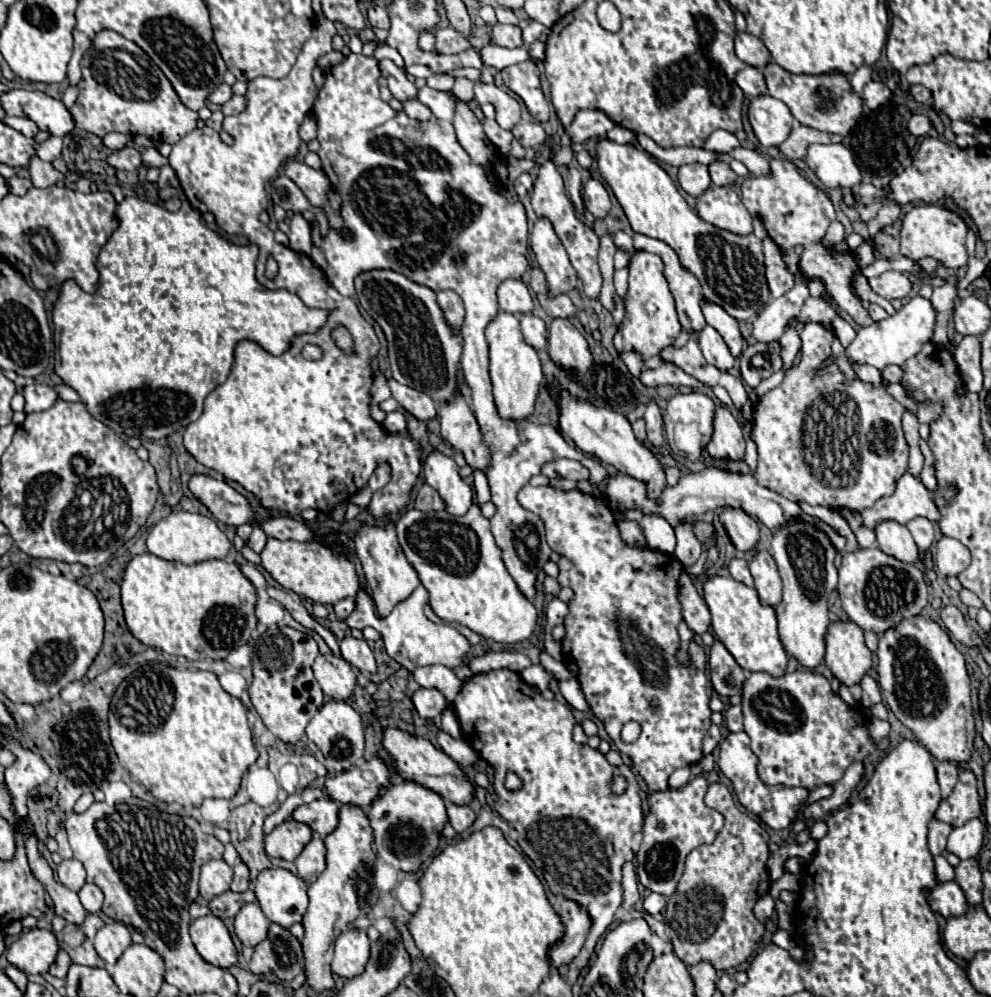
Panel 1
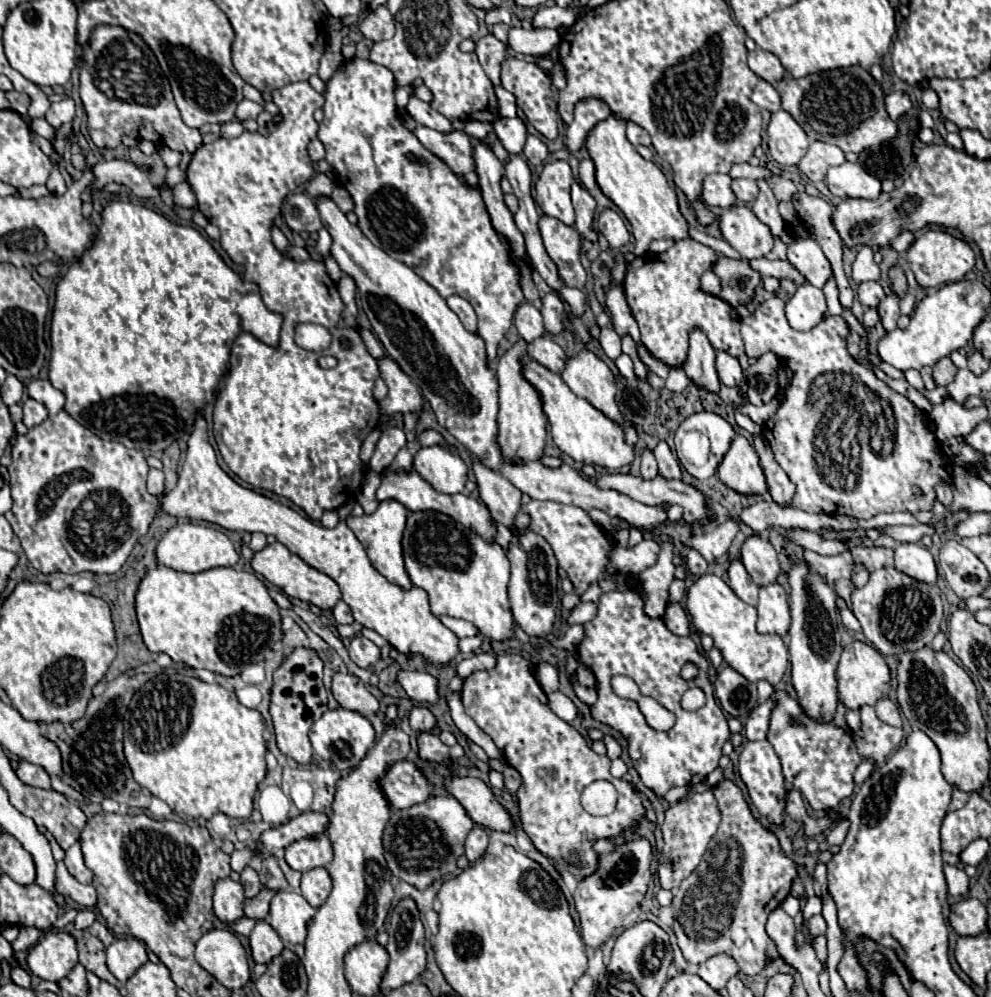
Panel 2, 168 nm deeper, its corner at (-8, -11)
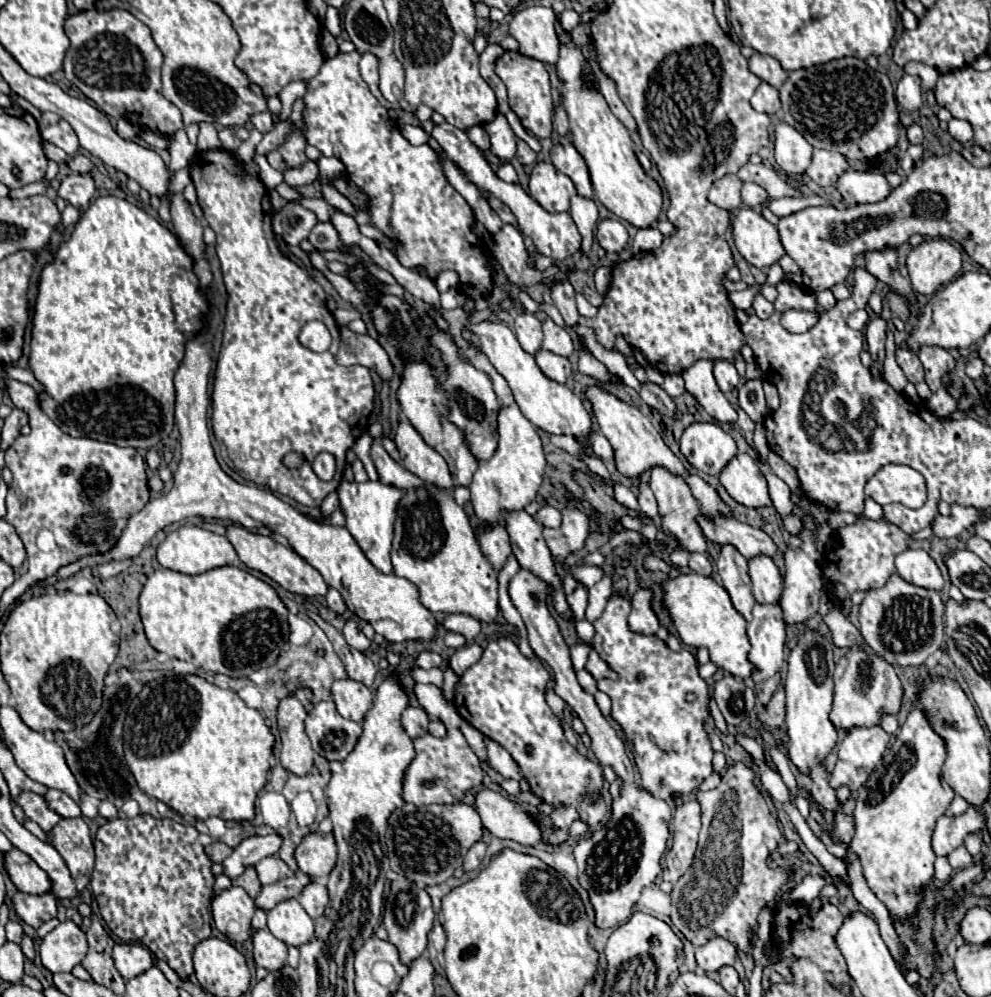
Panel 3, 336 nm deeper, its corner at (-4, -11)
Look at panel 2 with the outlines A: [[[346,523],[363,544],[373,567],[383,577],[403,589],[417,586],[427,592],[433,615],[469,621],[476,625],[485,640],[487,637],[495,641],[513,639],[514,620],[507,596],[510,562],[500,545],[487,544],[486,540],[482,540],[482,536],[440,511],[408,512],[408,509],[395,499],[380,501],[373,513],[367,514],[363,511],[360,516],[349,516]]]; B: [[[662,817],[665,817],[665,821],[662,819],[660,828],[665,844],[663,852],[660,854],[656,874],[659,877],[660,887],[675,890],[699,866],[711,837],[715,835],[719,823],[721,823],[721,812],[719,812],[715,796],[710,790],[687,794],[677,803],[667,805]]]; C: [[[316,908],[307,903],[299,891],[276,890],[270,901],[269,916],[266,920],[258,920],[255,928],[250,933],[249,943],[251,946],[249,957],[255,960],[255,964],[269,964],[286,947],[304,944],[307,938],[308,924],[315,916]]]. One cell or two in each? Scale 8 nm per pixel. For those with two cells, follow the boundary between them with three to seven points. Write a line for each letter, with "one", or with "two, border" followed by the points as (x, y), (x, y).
A: two, border (408, 512), (405, 516), (405, 525), (401, 537), (401, 552), (404, 569), (412, 585)
B: one
C: two, border (267, 919), (268, 924), (287, 946)

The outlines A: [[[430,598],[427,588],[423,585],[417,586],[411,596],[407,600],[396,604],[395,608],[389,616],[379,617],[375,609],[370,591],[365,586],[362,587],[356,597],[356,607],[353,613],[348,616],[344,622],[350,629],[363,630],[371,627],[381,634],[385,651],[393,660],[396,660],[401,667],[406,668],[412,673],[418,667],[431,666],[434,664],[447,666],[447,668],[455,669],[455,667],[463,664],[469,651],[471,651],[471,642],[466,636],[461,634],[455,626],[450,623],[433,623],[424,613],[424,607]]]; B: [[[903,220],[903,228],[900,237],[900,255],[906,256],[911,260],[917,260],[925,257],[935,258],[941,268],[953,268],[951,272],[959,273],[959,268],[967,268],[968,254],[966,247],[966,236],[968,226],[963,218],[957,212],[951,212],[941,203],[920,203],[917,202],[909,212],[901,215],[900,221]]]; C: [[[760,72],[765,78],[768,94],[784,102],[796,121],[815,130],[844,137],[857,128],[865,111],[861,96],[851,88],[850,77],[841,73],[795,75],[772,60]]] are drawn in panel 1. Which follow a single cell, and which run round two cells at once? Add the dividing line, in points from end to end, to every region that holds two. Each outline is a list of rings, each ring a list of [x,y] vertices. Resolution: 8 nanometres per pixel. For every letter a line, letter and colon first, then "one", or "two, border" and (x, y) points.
A: one
B: one
C: one

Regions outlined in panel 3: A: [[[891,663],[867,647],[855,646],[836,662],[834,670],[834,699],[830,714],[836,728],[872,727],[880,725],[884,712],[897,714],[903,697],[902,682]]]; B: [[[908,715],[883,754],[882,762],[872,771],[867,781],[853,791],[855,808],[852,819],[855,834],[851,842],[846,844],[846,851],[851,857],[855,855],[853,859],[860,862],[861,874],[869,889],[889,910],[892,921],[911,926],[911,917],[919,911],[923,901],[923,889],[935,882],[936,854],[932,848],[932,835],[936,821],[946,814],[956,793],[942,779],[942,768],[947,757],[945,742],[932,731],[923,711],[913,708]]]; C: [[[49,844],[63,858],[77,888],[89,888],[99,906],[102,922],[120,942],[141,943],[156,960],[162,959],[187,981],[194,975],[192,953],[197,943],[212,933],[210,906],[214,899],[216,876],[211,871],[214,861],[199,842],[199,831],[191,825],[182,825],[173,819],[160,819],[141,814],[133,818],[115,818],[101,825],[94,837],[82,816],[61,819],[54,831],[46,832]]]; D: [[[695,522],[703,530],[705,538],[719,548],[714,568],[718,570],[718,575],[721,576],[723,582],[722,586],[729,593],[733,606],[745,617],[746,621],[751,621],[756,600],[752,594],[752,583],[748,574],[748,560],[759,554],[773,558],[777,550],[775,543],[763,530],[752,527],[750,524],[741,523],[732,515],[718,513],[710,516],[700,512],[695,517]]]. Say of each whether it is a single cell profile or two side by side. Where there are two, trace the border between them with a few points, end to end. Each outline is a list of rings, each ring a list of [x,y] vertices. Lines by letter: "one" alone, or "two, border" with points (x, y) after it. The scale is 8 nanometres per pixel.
A: one
B: one
C: two, border (92, 837), (91, 845), (93, 847), (94, 862), (89, 887)
D: two, border (718, 547), (731, 545), (747, 560)

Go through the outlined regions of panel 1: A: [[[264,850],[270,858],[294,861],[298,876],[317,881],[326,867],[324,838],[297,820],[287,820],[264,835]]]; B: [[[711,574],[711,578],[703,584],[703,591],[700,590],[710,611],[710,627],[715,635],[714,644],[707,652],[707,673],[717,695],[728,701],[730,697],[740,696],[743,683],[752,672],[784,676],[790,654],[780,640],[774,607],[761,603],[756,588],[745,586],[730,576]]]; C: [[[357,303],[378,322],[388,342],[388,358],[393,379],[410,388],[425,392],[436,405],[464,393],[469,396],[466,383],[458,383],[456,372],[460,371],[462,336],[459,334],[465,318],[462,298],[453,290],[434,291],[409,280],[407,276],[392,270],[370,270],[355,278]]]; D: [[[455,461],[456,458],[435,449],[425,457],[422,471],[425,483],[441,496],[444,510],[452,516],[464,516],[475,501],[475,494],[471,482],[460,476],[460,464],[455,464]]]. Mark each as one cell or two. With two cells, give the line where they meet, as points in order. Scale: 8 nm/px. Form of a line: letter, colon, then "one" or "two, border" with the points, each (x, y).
A: two, border (315, 834), (302, 848), (293, 860)
B: two, border (715, 638), (722, 643), (734, 660), (748, 674)
C: two, border (436, 291), (436, 304), (441, 310), (446, 323), (458, 332)
D: one

